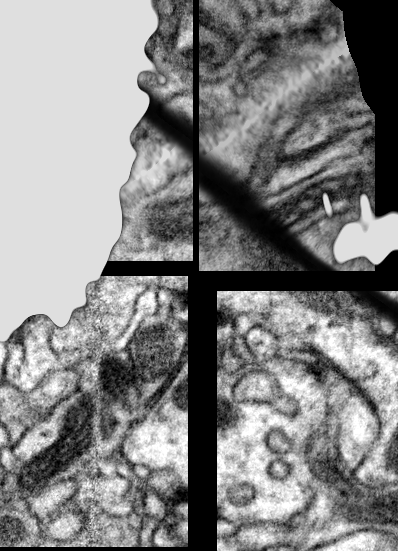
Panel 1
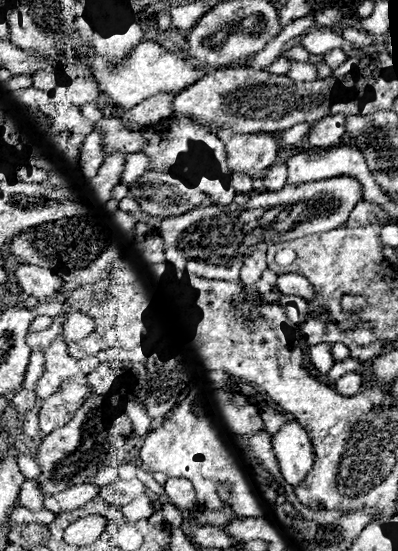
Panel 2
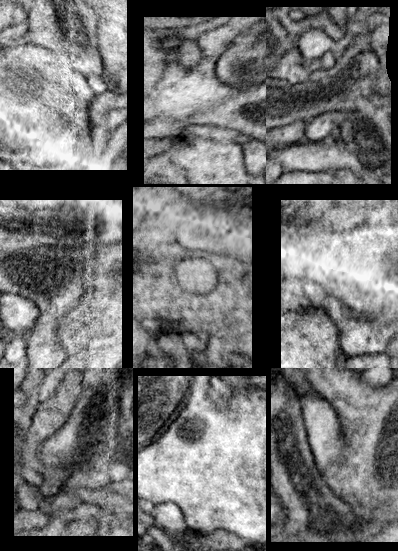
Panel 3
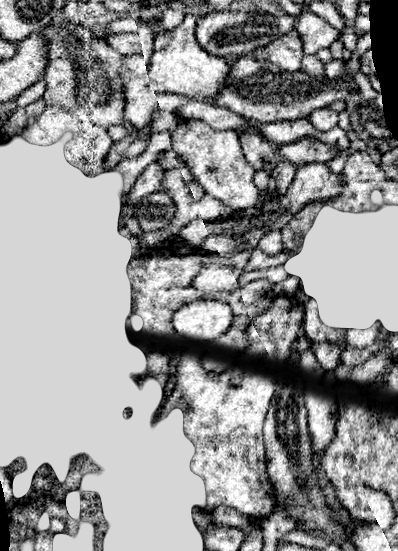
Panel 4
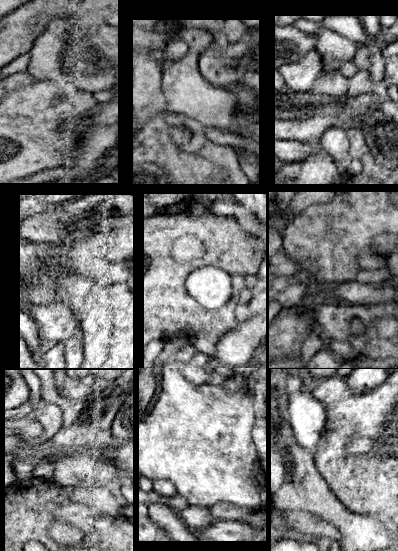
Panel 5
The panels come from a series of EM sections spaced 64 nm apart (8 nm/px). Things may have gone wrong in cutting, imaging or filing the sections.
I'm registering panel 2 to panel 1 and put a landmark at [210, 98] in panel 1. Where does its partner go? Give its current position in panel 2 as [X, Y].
[252, 66]

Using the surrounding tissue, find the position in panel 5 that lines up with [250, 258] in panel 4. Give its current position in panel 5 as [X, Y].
[259, 266]

